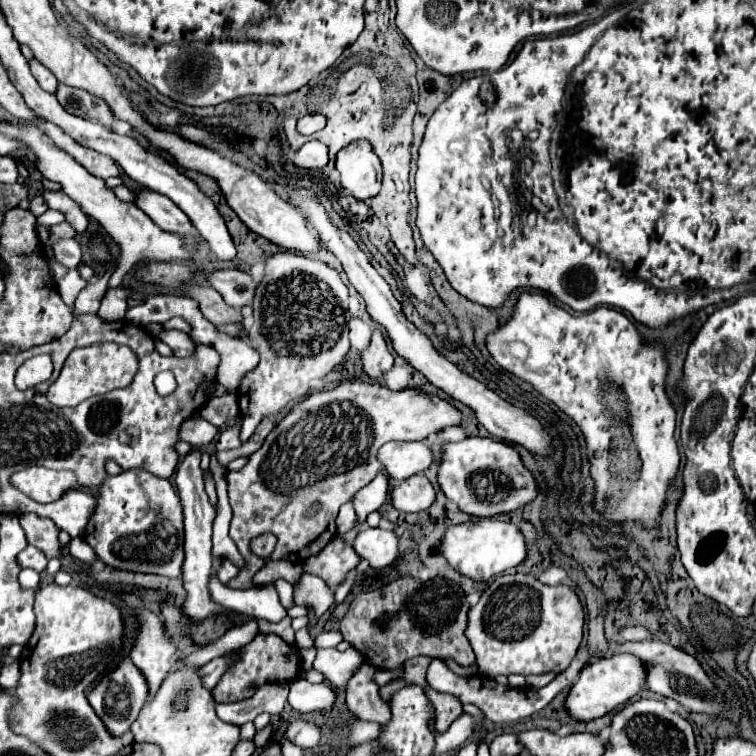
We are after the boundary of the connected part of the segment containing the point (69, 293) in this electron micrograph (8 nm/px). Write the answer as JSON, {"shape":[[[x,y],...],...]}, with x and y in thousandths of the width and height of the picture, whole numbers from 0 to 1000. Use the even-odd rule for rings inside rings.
{"shape":[[[93,356],[93,361],[77,374],[77,388],[87,398],[87,393],[101,393],[114,380],[114,372],[103,364],[103,356]]]}

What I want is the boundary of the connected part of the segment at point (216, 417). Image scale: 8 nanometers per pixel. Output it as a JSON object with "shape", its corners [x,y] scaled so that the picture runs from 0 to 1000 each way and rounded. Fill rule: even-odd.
{"shape":[[[296,520],[291,525],[275,528],[275,533],[267,538],[265,549],[278,557],[283,565],[294,565],[302,554],[315,549],[315,525],[312,520]]]}

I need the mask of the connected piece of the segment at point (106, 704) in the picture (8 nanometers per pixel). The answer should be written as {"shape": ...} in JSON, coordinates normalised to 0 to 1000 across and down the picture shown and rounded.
{"shape":[[[164,872],[153,888],[138,893],[124,906],[124,911],[116,917],[116,930],[122,933],[124,943],[140,956],[140,964],[146,964],[146,972],[161,972],[172,967],[175,954],[183,948],[185,938],[193,930],[193,919],[196,919],[196,909],[188,890],[177,882],[172,872]]]}

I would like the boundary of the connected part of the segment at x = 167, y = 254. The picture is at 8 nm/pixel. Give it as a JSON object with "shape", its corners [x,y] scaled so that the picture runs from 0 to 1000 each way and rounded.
{"shape":[[[24,163],[16,165],[24,179],[21,184],[34,194],[34,200],[40,205],[45,205],[45,216],[50,221],[50,226],[56,229],[56,234],[77,242],[82,247],[85,255],[90,255],[101,269],[106,269],[106,274],[124,290],[130,290],[135,295],[135,300],[140,303],[140,308],[159,324],[161,329],[161,340],[156,345],[153,358],[148,361],[146,372],[143,372],[143,382],[151,382],[159,377],[159,372],[164,372],[164,364],[175,356],[177,348],[188,345],[188,343],[198,343],[198,345],[251,345],[251,335],[241,327],[241,316],[238,311],[214,306],[209,298],[201,295],[201,290],[185,279],[177,269],[167,269],[167,266],[156,266],[156,261],[151,258],[151,253],[140,245],[138,237],[130,237],[124,231],[119,231],[108,218],[103,218],[103,213],[93,205],[87,205],[87,200],[82,200],[77,192],[71,192],[48,165],[40,163]]]}

